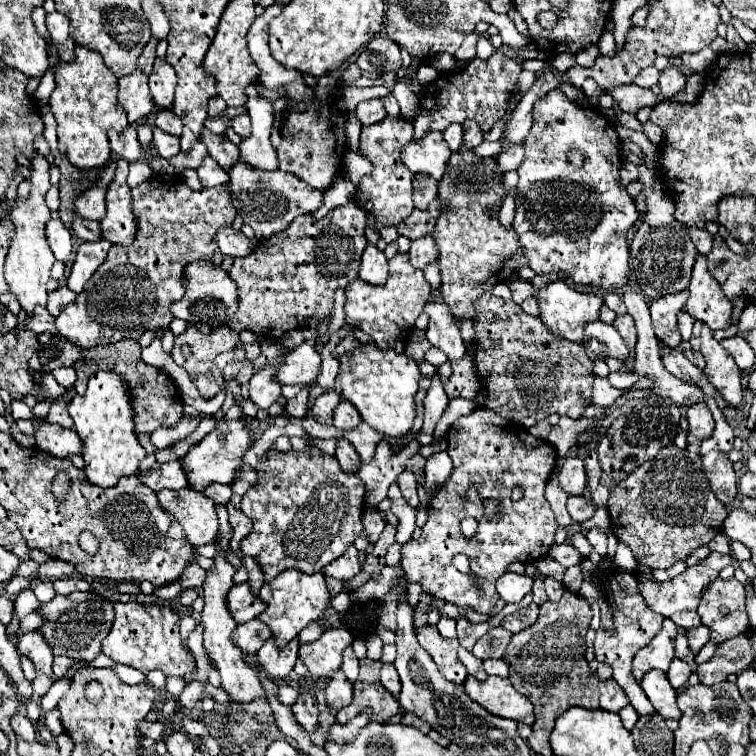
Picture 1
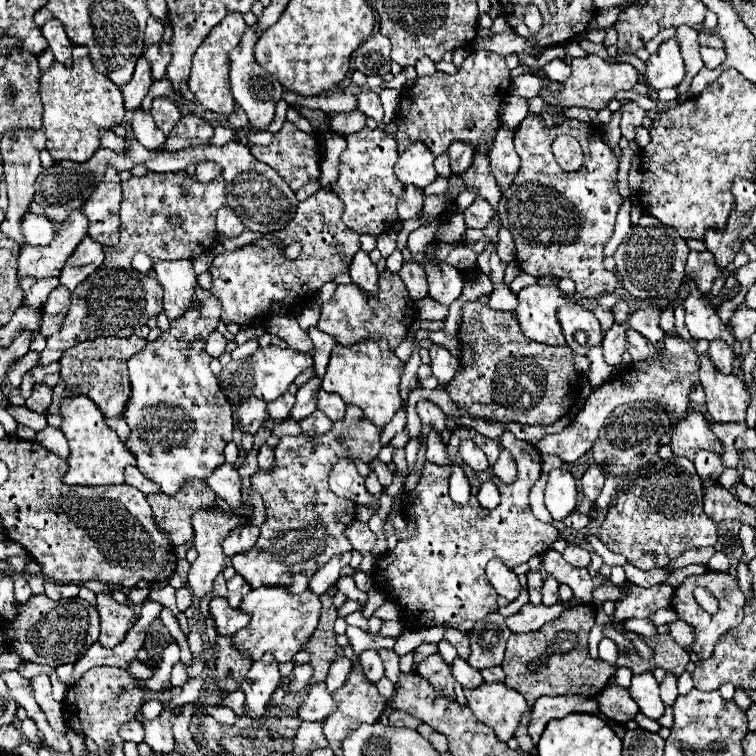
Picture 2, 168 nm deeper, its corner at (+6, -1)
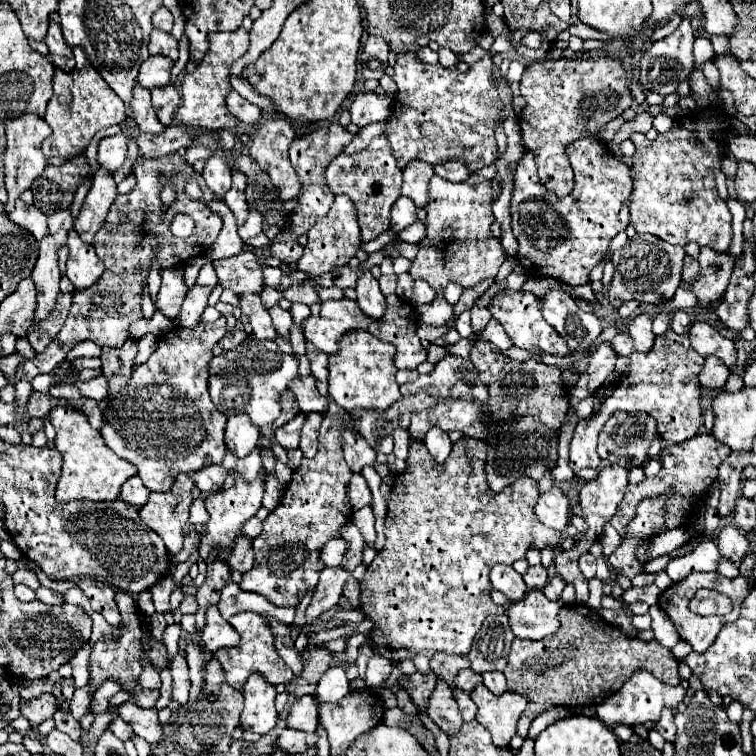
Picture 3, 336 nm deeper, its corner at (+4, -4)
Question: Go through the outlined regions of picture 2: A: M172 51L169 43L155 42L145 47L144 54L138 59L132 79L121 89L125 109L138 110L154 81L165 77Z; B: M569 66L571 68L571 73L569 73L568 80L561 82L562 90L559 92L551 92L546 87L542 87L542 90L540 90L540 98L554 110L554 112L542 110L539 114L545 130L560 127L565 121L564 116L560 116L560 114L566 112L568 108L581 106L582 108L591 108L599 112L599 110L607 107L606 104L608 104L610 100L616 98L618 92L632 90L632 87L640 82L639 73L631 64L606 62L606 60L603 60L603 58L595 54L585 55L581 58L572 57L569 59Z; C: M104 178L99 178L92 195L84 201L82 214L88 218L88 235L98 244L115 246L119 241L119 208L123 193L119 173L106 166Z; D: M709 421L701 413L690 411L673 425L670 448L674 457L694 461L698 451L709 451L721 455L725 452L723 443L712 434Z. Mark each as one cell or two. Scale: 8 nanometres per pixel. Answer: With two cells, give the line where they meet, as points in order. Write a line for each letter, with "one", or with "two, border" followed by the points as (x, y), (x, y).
A: two, border (143, 55), (150, 66), (153, 81)
B: one
C: one
D: one

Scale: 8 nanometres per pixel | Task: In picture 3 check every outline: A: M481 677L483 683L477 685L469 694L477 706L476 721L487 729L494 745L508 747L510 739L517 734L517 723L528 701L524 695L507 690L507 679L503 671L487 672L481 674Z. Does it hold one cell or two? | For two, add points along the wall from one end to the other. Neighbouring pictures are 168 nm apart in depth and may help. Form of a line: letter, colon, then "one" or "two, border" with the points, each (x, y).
A: two, border (482, 683), (496, 695), (506, 691)

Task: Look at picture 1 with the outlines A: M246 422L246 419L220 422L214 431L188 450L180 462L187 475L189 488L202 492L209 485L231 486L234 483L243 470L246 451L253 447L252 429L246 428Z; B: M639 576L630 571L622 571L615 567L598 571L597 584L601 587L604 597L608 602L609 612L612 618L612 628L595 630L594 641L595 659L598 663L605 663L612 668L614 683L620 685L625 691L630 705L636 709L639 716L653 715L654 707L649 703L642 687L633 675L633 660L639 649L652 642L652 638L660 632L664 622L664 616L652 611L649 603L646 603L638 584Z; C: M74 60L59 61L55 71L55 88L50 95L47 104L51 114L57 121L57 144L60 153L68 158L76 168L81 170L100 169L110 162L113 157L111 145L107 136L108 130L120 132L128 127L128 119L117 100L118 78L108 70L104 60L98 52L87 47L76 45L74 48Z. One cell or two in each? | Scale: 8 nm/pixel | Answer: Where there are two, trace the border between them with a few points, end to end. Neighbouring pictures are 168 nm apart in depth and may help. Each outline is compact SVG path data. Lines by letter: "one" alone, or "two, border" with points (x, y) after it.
A: one
B: one
C: one

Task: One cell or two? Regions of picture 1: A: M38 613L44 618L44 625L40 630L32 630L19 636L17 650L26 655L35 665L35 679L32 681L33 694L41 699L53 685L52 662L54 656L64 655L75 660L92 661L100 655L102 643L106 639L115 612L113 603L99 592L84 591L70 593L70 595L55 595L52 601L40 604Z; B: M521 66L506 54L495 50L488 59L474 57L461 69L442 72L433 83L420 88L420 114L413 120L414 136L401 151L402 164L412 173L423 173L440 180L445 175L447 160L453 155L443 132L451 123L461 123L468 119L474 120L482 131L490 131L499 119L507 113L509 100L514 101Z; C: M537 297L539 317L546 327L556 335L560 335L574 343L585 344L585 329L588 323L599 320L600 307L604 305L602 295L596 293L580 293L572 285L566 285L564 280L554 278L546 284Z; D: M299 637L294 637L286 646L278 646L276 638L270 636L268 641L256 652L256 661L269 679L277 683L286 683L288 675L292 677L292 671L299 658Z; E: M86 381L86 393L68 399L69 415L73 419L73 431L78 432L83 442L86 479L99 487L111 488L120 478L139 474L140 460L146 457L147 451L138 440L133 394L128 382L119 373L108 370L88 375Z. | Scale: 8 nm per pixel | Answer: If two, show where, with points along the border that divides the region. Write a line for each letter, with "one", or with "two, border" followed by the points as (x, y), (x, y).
A: two, border (39, 630), (48, 643), (54, 655)
B: two, border (442, 132), (437, 129), (428, 129), (419, 138), (413, 139)
C: one
D: one
E: one

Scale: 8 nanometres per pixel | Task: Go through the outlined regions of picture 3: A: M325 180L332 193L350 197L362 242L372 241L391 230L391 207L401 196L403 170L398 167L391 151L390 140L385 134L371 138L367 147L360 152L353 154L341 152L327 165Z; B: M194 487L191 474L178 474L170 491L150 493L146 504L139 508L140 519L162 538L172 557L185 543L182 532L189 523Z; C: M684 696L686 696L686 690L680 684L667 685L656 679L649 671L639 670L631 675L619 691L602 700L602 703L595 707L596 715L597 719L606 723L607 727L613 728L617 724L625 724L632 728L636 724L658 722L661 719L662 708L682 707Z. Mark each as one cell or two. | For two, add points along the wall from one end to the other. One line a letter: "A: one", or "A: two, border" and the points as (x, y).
A: one
B: one
C: one

